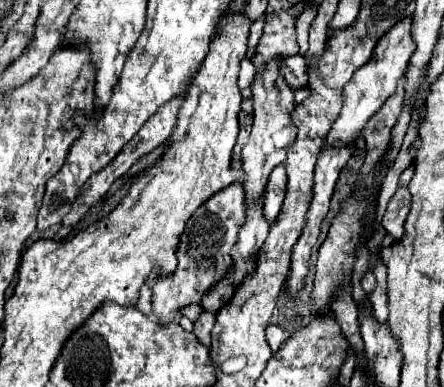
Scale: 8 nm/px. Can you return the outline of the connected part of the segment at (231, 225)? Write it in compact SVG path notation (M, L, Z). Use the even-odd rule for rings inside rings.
M233 183L225 187L221 193L213 195L209 201L205 201L197 211L197 229L203 235L181 235L181 243L177 247L177 269L173 275L161 277L153 285L153 315L157 317L157 323L167 325L175 321L179 315L179 309L191 303L199 303L201 297L217 283L221 281L229 267L233 265L231 259L231 247L237 241L237 231L245 223L245 207L243 207L245 191L241 183ZM201 257L201 259L199 259ZM205 257L205 259L203 259Z

